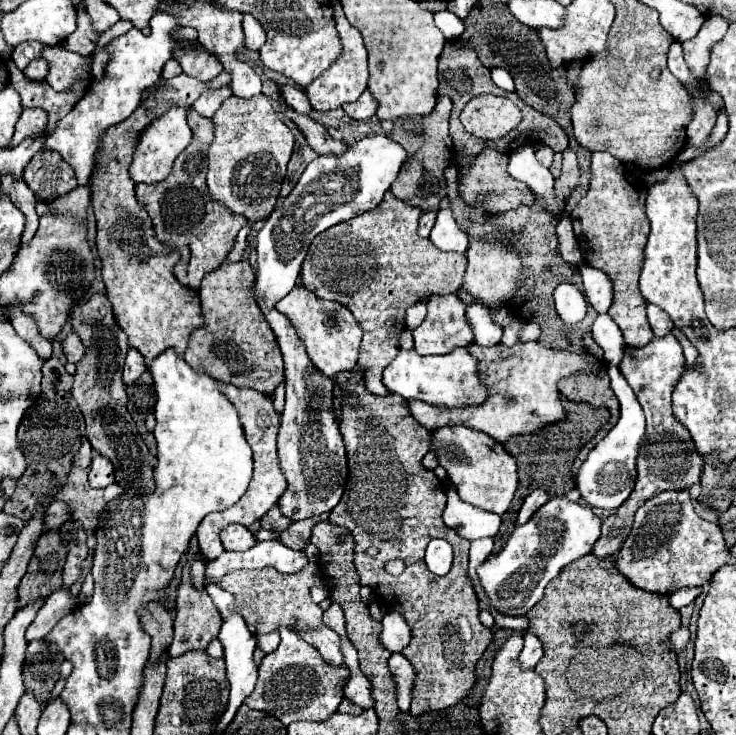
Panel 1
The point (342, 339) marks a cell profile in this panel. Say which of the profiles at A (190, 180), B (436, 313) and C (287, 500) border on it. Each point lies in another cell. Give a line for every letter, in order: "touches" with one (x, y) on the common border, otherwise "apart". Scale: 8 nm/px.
A: apart
B: apart
C: touches (302, 344)

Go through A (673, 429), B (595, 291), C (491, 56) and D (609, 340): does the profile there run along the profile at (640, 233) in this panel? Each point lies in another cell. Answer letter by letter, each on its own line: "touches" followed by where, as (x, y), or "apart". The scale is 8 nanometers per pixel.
A: touches (641, 346)
B: touches (609, 281)
C: touches (588, 184)
D: touches (617, 327)

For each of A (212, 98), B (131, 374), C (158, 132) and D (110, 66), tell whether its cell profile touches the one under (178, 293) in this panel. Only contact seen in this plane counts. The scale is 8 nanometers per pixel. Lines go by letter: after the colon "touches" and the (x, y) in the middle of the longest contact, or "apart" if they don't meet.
A: touches (209, 89)
B: touches (139, 353)
C: touches (140, 130)
D: touches (105, 131)

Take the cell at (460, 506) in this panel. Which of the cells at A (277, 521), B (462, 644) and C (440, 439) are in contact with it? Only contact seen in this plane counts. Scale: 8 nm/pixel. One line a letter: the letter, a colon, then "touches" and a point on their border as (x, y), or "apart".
A: apart
B: touches (447, 525)
C: touches (473, 504)

